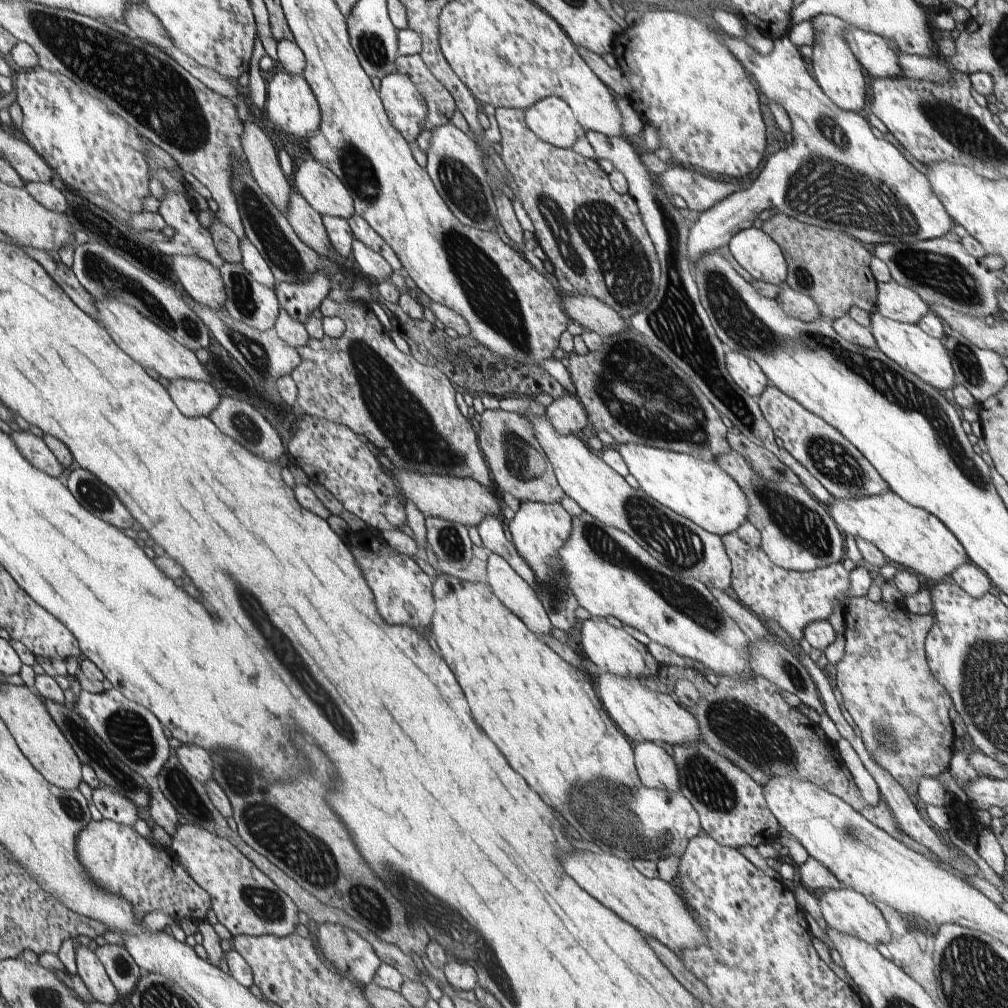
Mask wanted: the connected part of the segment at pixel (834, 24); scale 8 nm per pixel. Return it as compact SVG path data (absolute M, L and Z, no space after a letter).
M818 15L810 19L815 29L815 39L812 45L812 72L819 87L833 103L849 111L859 111L864 108L866 96L866 80L864 70L856 55L847 45L845 30L850 25L845 20L834 15Z

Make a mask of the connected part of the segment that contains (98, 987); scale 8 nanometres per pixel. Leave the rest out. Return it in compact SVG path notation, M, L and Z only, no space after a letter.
M76 938L73 946L77 976L82 979L95 1000L102 1004L116 1002L119 992L110 980L109 974L106 974L105 965L102 964L96 952L92 952L83 939Z

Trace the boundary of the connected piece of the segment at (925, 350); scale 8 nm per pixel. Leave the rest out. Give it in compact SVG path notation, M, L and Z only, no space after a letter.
M878 312L869 313L869 317L871 320L870 330L876 339L877 346L889 359L908 372L918 375L925 383L931 384L938 390L944 390L946 394L952 390L953 386L956 385L955 376L943 340L926 334L918 325L901 323L882 316Z

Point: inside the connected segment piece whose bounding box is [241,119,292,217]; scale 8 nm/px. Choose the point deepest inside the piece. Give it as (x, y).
(261, 152)

